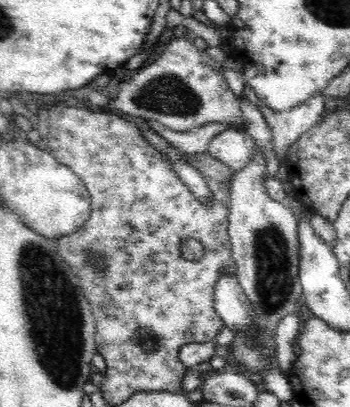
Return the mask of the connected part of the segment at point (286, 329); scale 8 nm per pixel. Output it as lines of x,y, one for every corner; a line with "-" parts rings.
288,315
278,321
275,329
275,342
277,345
277,361
283,374
290,371
291,364
296,361
294,352
296,339
300,333
300,319
297,315

